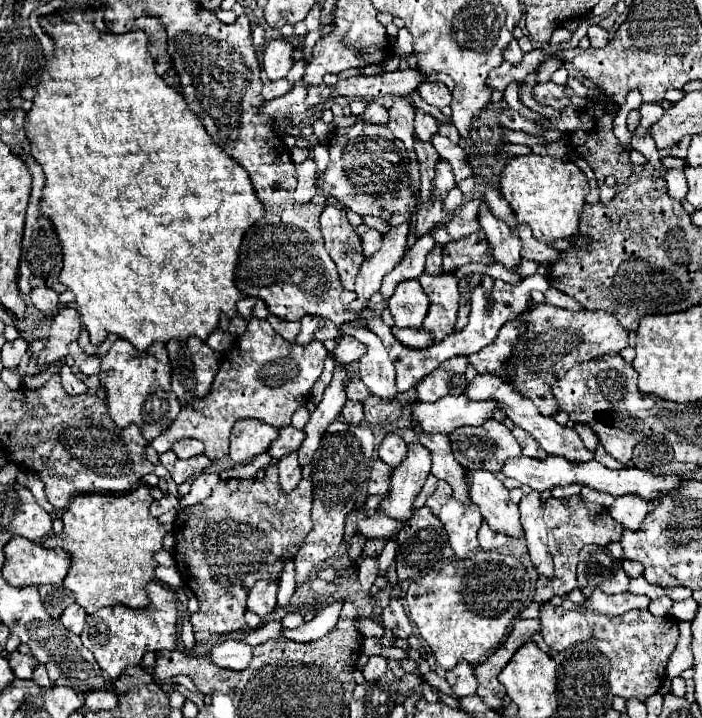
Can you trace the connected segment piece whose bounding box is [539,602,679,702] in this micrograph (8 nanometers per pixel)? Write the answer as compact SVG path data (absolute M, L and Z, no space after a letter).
M545 602L541 606L541 636L551 650L567 650L573 644L591 642L609 660L609 690L615 696L637 698L645 702L655 694L655 680L665 680L665 670L671 652L677 646L677 620L671 616L653 616L649 610L631 610L621 616L603 616L591 610L563 610Z

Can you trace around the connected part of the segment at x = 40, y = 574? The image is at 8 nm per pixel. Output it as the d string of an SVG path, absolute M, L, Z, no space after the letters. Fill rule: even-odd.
M11 538L5 548L5 564L1 568L9 586L41 586L61 584L69 572L69 554L61 548L47 550L27 538Z

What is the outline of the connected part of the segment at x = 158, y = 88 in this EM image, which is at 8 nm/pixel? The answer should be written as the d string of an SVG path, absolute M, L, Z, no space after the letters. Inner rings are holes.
M73 4L71 8L61 8L57 14L59 18L53 20L43 16L39 18L41 28L53 40L55 50L53 50L53 58L45 64L45 72L41 74L35 86L37 92L33 96L33 108L27 112L29 122L25 118L25 134L33 158L41 164L47 176L39 210L57 230L63 248L63 270L59 274L59 282L65 284L69 290L73 290L79 304L81 322L89 332L93 346L99 346L111 332L129 340L141 352L145 352L157 340L169 342L171 338L189 338L189 336L199 336L201 340L207 340L207 336L219 326L221 312L225 312L227 316L235 316L237 300L245 298L243 294L237 294L237 286L233 286L237 250L241 246L241 238L245 230L253 226L265 210L257 200L257 194L249 182L247 172L221 146L217 146L211 140L201 118L189 108L183 94L167 86L163 78L157 76L155 58L147 50L149 36L143 30L137 30L137 34L121 34L121 36L111 32L99 32L95 28L95 10L89 8L89 4Z

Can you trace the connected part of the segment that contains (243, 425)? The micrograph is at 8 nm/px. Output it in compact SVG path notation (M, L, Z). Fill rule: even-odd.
M237 420L231 432L229 458L233 462L249 462L257 454L263 454L277 438L279 430L257 420Z

